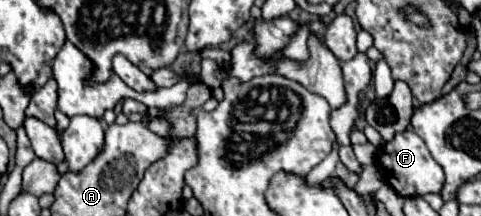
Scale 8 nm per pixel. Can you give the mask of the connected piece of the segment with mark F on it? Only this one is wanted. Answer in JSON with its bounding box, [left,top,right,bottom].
[377,128,445,196]

